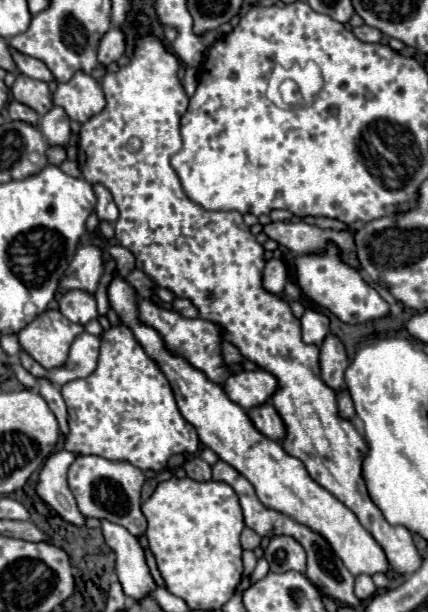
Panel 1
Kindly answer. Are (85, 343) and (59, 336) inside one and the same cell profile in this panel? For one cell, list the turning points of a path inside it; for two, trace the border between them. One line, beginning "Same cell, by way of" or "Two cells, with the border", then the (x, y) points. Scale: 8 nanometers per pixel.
Two cells, with the border (22, 351), (29, 354), (44, 368), (59, 368), (66, 363), (70, 346), (76, 339), (76, 336), (85, 331)

